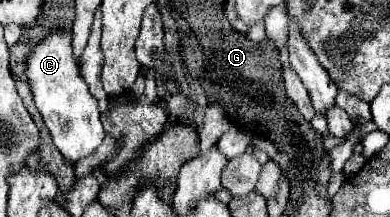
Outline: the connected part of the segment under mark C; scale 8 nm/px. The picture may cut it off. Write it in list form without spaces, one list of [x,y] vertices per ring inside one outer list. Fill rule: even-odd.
[[[70,27],[54,29],[30,51],[30,55],[26,57],[26,77],[34,95],[34,103],[64,159],[74,163],[100,147],[106,133],[100,123],[98,101],[92,99],[90,89],[80,75],[80,65],[76,63],[72,49]]]

